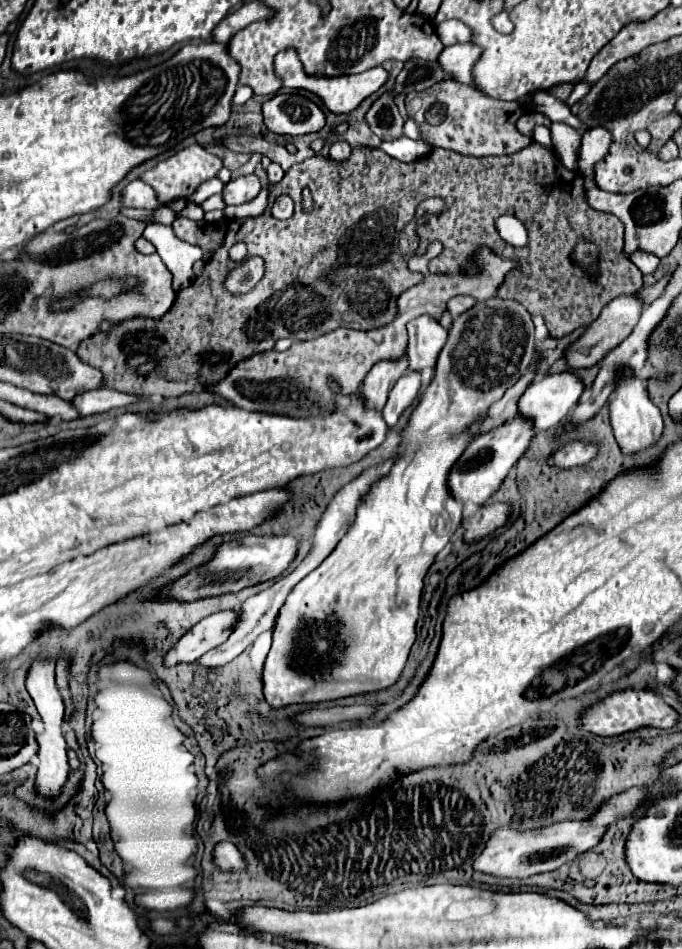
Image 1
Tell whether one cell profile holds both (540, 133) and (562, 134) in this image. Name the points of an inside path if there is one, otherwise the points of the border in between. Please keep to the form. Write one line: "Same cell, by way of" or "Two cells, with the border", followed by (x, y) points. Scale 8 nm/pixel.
Two cells, with the border (549, 128), (550, 135), (552, 138), (552, 149)

